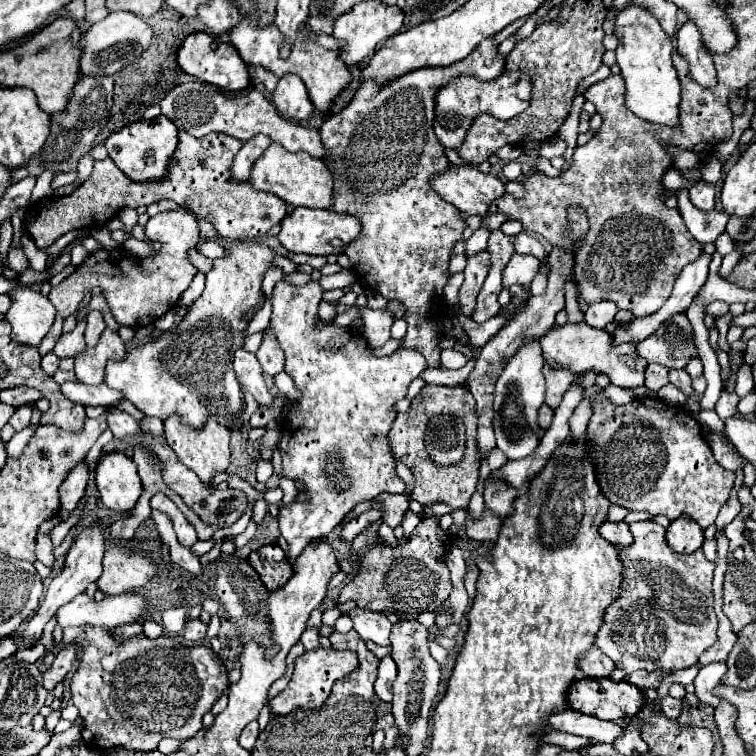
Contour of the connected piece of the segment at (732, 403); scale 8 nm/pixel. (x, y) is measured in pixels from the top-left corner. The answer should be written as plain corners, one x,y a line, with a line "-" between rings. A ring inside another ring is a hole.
722,392
720,400
718,400
718,404
716,404
716,414
718,414
722,420
734,416
734,414
736,414
736,404
738,404
738,400
740,400
740,398
738,398
736,394

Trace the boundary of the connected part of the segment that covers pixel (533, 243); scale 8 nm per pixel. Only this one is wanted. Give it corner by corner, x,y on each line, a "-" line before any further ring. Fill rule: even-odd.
522,232
522,234
516,236
516,244
514,246
516,246
516,252
520,252
520,254
532,254
532,256
536,256
542,262
540,272
548,278
548,254
546,254
544,246
534,236

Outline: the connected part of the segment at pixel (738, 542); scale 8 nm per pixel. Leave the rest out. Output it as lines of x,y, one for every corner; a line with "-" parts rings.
742,508
742,512
738,514
738,518
724,528
724,534
726,534
728,540
730,540
729,550
727,552
728,564
734,561
733,552
736,548
740,548
740,546
746,544
746,540
744,540
744,522
742,522
746,516
750,516
750,510
748,510
748,508

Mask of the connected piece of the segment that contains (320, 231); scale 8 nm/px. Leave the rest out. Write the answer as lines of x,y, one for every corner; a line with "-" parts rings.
294,208
290,216
282,220
282,230
278,234
278,240
284,248
290,252
302,252
312,256
328,256
328,254
342,254
346,246
360,236
362,224
350,216
350,214
338,214
334,210
312,210
312,208

